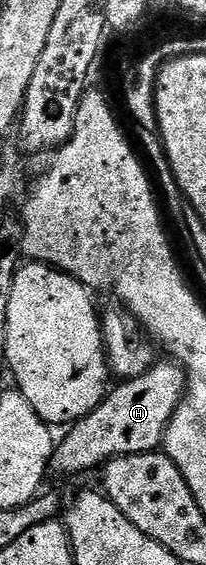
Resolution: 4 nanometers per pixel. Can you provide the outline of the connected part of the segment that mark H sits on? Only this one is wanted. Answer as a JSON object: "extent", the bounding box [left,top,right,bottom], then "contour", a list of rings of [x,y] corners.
{"extent":[51,360,187,475],"contour":[[[172,360],[164,361],[158,361],[143,376],[126,378],[120,384],[114,385],[106,393],[105,399],[86,418],[72,423],[64,431],[64,433],[66,432],[65,439],[62,442],[60,439],[53,451],[51,470],[54,475],[56,473],[81,474],[84,470],[95,469],[96,466],[97,469],[104,467],[105,463],[113,458],[122,458],[132,454],[151,454],[164,443],[165,429],[168,428],[169,421],[173,419],[173,413],[176,412],[177,405],[181,402],[181,397],[185,395],[187,389],[187,379],[183,367],[178,366]]]}

